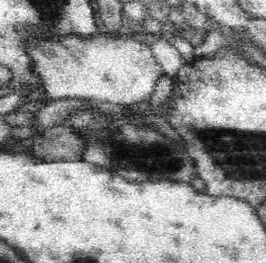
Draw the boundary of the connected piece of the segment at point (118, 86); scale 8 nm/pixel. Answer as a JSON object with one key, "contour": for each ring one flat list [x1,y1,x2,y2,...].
{"contour":[[101,29,92,40,84,40,72,34,72,36,64,36,58,40,44,40,44,42,34,38,30,44,33,48,29,54,45,85,44,94,39,98,39,102,43,102,43,105,54,100,80,98,128,107,138,106,142,102,148,102,154,96,158,80,164,75,162,67,154,61,151,47,138,41,134,35,111,38,111,36,106,36]]}

